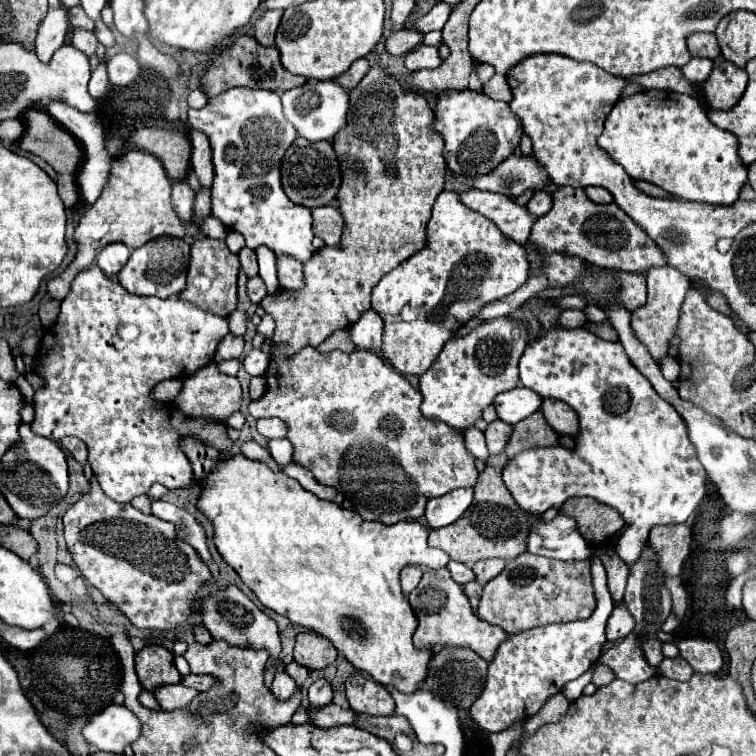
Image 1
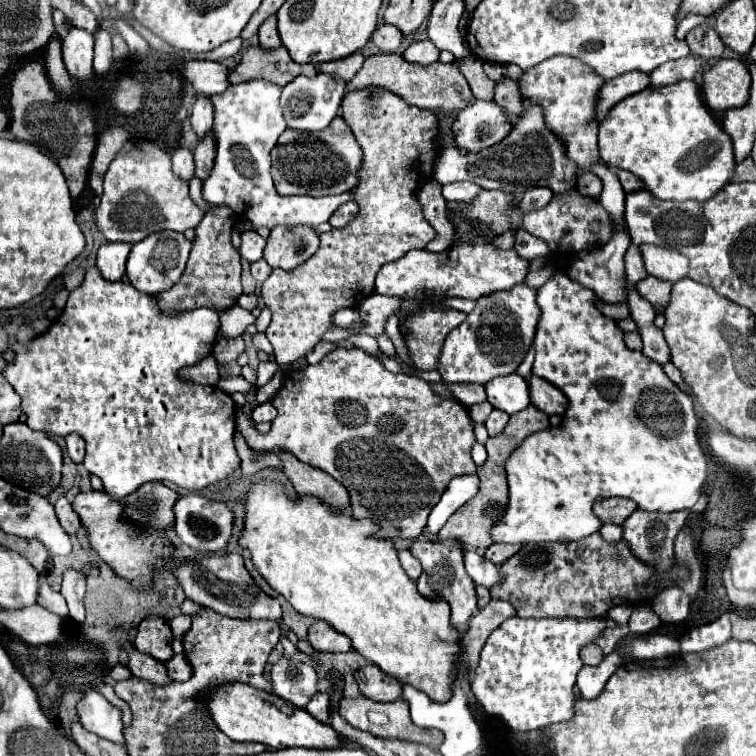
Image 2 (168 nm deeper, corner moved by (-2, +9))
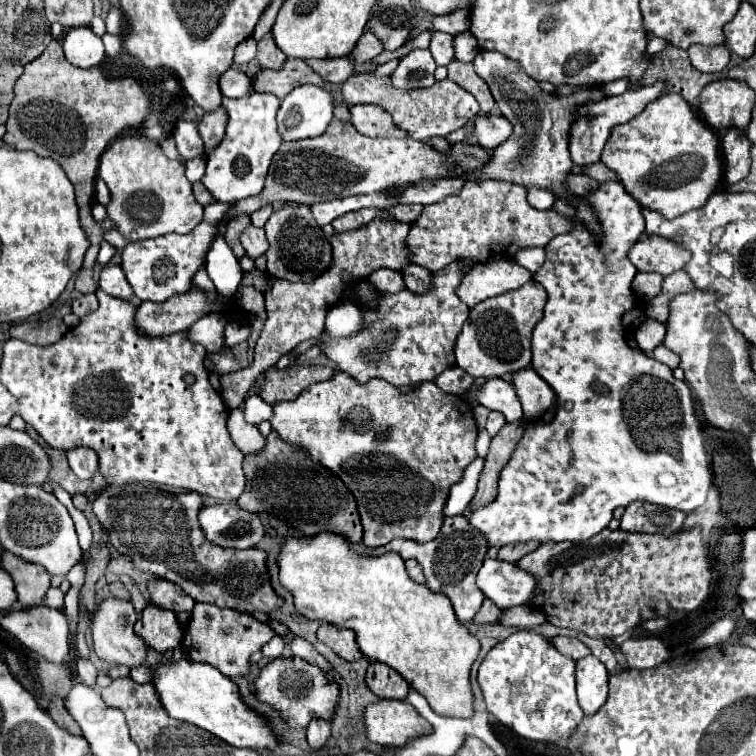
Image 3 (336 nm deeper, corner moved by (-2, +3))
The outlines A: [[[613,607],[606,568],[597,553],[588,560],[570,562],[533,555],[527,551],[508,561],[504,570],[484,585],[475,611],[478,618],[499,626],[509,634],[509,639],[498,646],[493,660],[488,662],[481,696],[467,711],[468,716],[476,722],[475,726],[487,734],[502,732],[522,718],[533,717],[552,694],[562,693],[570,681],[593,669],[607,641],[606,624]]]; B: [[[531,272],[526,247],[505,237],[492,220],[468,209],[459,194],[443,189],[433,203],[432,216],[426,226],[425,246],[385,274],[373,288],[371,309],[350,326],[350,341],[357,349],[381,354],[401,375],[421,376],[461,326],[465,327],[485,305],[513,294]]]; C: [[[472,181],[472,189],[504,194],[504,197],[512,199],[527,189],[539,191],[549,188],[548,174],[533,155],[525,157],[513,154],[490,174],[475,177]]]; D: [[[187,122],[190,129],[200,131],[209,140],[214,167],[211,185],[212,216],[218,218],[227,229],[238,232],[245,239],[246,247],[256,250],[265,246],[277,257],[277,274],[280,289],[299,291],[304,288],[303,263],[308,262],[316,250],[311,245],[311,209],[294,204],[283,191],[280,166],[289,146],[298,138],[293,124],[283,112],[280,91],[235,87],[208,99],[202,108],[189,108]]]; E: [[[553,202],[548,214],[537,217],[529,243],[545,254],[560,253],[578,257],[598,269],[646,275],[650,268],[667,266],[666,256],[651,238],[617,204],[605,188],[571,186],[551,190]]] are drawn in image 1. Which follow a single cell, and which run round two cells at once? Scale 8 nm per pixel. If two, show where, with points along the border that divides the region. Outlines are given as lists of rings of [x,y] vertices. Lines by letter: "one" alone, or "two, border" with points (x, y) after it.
A: two, border (589, 559), (595, 606), (586, 618), (546, 623), (509, 635)
B: two, border (371, 309), (383, 322), (380, 353)
C: one
D: two, border (277, 257), (288, 254), (302, 263)
E: two, border (584, 189), (584, 193), (592, 201), (597, 203), (613, 201)

